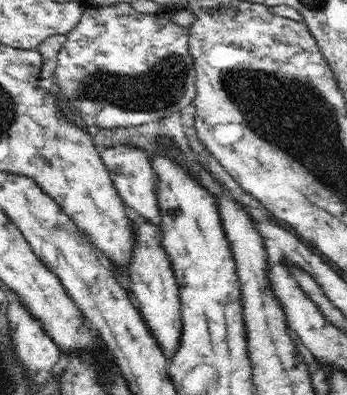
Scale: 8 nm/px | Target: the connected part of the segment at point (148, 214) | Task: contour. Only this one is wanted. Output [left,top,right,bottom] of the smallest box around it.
[100,145,161,228]

